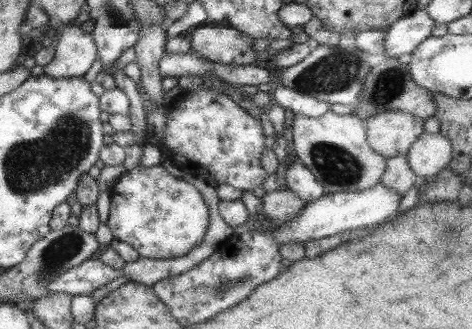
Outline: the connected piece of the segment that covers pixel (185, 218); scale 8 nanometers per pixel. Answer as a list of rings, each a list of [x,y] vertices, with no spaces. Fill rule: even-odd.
[[[136,166],[128,171],[124,170],[114,181],[110,188],[110,207],[108,209],[108,217],[106,221],[106,225],[112,234],[113,239],[116,241],[124,241],[130,247],[134,248],[134,251],[138,252],[140,257],[145,257],[148,259],[168,259],[174,257],[182,257],[182,255],[186,255],[196,243],[200,243],[202,239],[204,239],[204,233],[206,233],[206,227],[208,227],[208,207],[206,207],[206,203],[202,201],[202,195],[192,187],[190,183],[186,183],[186,179],[183,177],[182,179],[174,179],[174,175],[170,177],[162,167],[148,167],[148,169],[144,169],[142,166]]]

